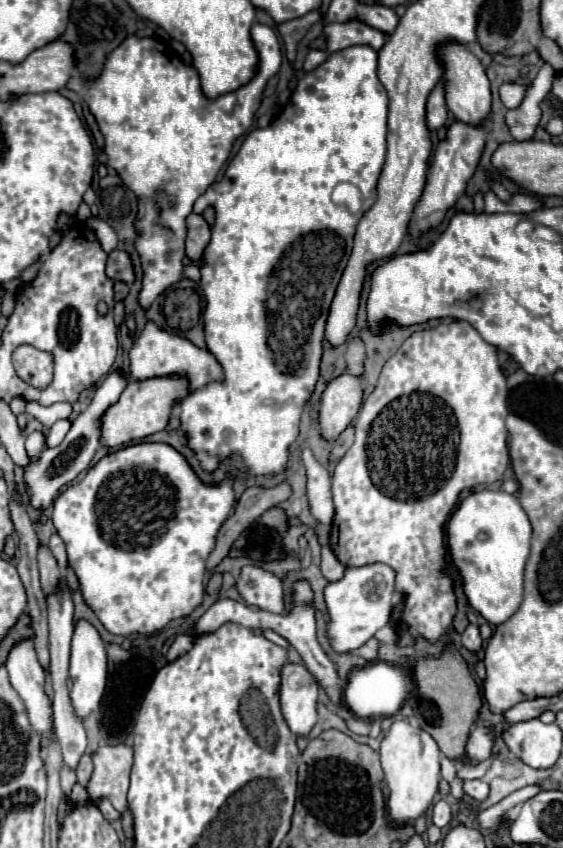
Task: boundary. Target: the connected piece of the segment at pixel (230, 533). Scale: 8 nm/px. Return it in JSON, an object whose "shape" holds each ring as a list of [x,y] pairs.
{"shape":[[[280,482],[280,484],[274,486],[274,488],[262,488],[262,486],[252,486],[252,488],[248,488],[248,490],[240,496],[234,514],[222,524],[222,528],[220,528],[220,532],[218,532],[216,548],[214,548],[214,552],[210,554],[206,568],[208,568],[208,570],[216,568],[216,564],[222,562],[222,560],[228,556],[234,540],[236,540],[256,518],[260,518],[268,508],[278,506],[280,502],[288,500],[290,496],[292,496],[292,486],[290,486],[288,482]]]}

